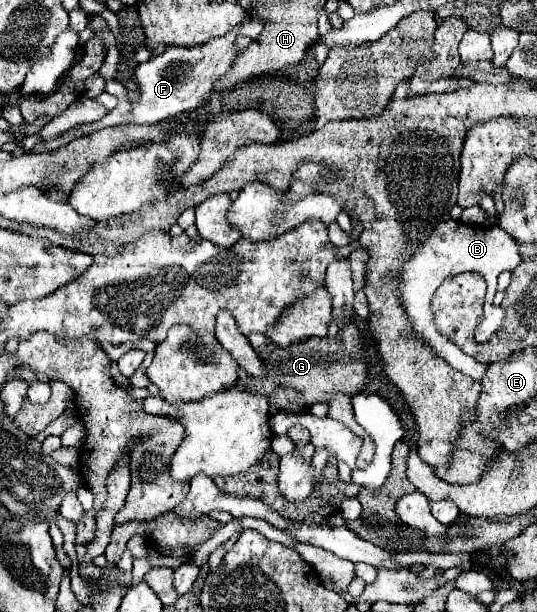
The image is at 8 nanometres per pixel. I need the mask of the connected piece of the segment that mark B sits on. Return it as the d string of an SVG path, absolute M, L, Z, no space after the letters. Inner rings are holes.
M447 220L447 222L441 222L437 230L431 234L431 238L427 238L427 242L419 248L419 252L407 260L401 272L399 300L403 302L411 318L411 324L413 324L413 316L415 316L413 306L429 306L435 290L441 286L445 278L471 270L471 272L481 274L487 282L487 296L483 304L485 320L495 320L495 328L501 328L505 310L493 304L493 296L497 290L497 276L503 270L513 270L515 266L519 266L519 262L521 262L521 256L519 256L517 242L503 228L499 226L479 226L477 228L477 226L469 226L463 222Z

